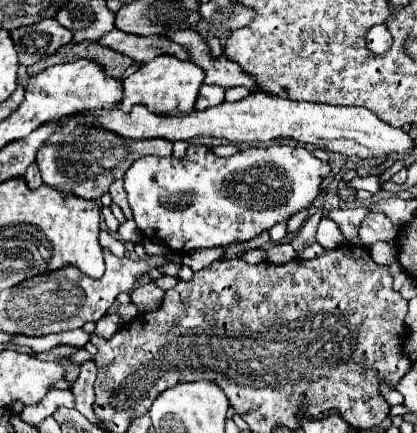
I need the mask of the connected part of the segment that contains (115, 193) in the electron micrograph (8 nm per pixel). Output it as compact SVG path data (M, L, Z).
M123 179L115 181L115 183L111 185L109 193L111 193L113 203L117 203L117 205L123 209L125 217L131 217L131 207L129 207L129 201L127 201L127 191L125 191L125 187L123 187Z

